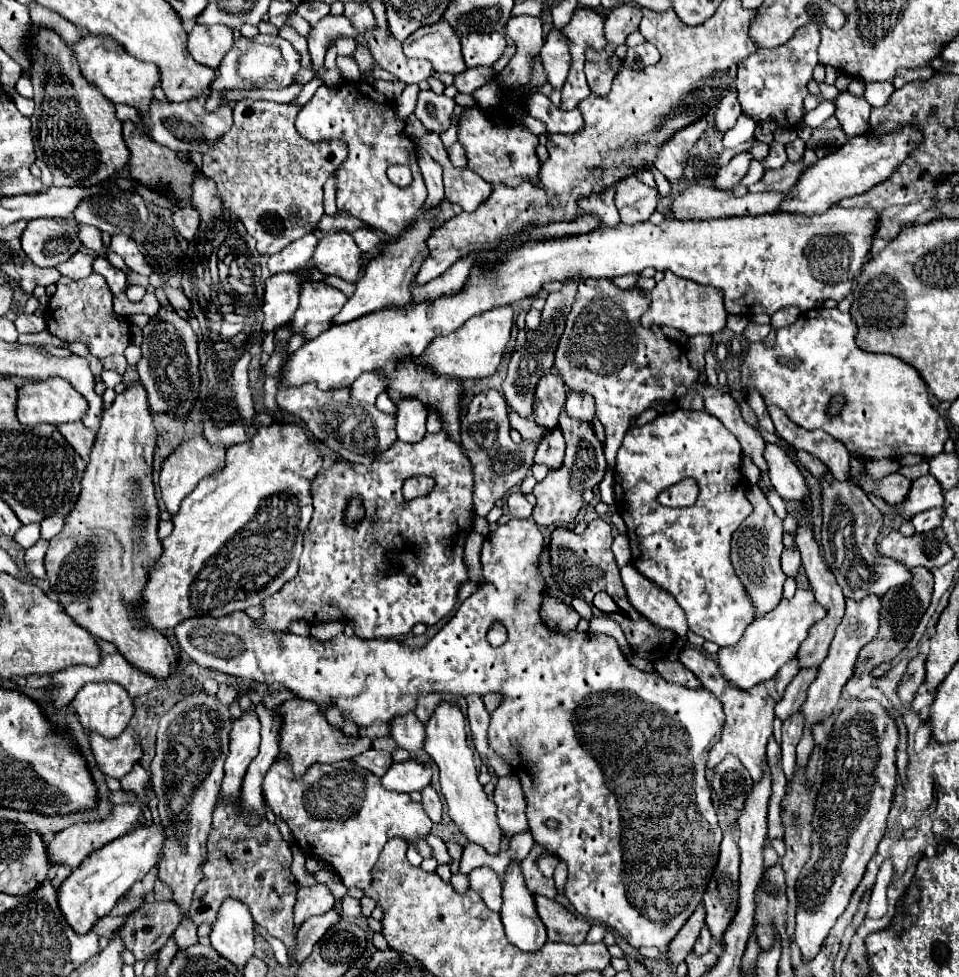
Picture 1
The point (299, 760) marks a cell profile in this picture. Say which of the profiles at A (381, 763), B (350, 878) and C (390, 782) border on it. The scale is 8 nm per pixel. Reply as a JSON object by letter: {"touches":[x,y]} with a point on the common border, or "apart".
{"A":{"touches":[361,753]},"B":{"touches":[311,765]},"C":"apart"}

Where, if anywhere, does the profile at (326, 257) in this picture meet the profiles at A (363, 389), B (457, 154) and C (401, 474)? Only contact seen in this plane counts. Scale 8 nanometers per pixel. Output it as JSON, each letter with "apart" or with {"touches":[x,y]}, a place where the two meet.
{"A":"apart","B":"apart","C":"apart"}

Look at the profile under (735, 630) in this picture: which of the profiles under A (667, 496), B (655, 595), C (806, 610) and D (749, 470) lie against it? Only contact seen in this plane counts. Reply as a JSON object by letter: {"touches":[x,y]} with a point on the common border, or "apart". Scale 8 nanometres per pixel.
{"A":{"touches":[675,484]},"B":{"touches":[664,591]},"C":{"touches":[740,638]},"D":{"touches":[741,471]}}

